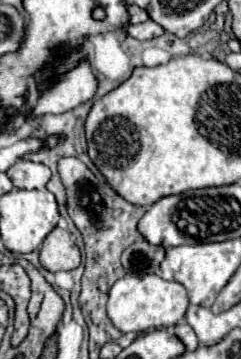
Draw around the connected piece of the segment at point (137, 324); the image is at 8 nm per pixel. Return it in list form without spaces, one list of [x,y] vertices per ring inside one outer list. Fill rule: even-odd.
[[[126,275],[112,285],[108,295],[108,317],[122,333],[144,333],[148,329],[174,327],[188,309],[186,289],[178,281],[166,281],[158,275]]]

